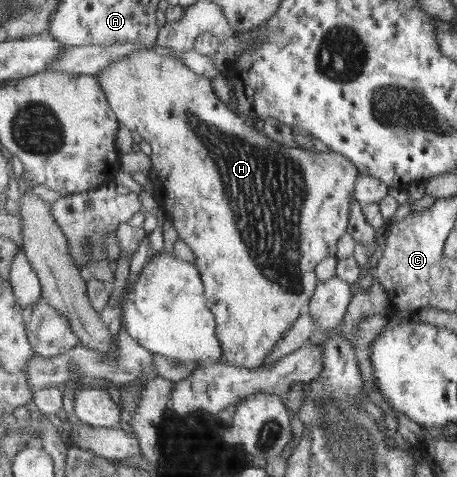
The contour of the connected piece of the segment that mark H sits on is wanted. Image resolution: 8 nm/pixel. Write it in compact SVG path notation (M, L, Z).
M144 50L142 53L132 54L108 65L108 68L104 68L103 72L96 76L99 76L101 80L103 90L119 122L122 122L128 130L138 132L141 138L151 146L152 152L149 158L152 161L152 168L149 176L153 185L152 194L155 195L159 208L166 212L167 219L174 225L179 239L187 242L194 251L196 256L194 263L201 271L206 301L216 317L218 339L222 343L224 361L247 369L265 366L266 357L274 351L280 338L284 337L284 333L298 321L298 317L302 316L302 312L308 308L314 297L319 283L316 274L318 263L325 258L336 256L338 240L347 232L350 224L352 199L356 199L356 181L358 181L358 175L361 174L360 170L346 156L332 152L330 149L325 152L308 152L308 150L298 150L298 148L284 148L280 142L270 142L266 144L264 174L262 174L262 142L265 141L266 134L253 128L252 122L244 120L244 117L240 117L236 110L231 111L230 106L216 96L210 78L193 72L190 67L175 57Z

